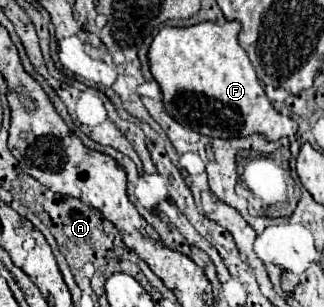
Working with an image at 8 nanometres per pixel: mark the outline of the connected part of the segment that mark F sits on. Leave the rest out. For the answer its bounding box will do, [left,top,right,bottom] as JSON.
[148,22,298,142]

